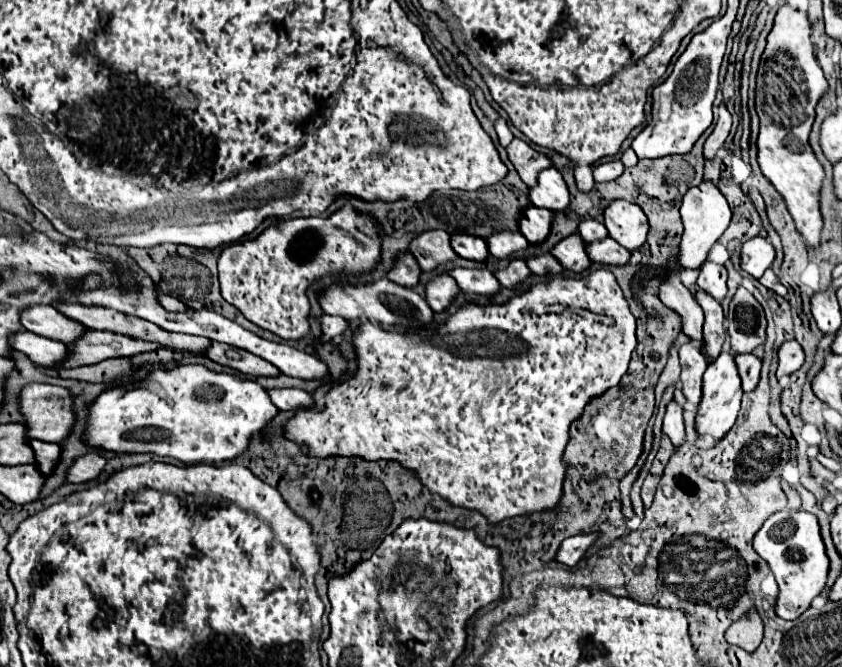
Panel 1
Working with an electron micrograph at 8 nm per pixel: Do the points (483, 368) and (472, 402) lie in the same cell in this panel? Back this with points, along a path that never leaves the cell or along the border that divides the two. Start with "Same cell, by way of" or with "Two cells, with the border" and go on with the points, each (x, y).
Same cell, by way of (478, 385)

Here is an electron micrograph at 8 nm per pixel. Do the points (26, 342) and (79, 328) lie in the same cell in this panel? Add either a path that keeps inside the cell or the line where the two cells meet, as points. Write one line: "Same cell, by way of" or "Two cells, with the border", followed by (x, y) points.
Two cells, with the border (25, 330), (41, 335), (41, 337), (47, 337), (47, 339), (53, 339), (53, 341), (61, 341), (61, 343), (69, 346)

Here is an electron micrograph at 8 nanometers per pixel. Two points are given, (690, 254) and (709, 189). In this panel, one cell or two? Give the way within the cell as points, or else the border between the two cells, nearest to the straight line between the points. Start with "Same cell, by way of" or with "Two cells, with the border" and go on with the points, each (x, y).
Same cell, by way of (706, 233)

